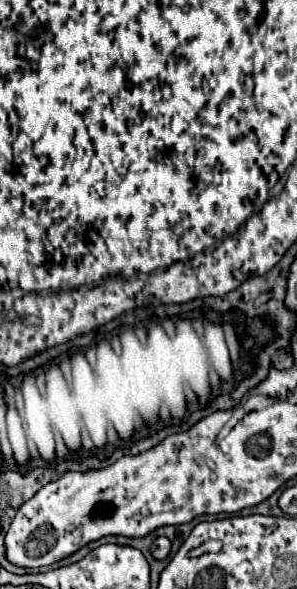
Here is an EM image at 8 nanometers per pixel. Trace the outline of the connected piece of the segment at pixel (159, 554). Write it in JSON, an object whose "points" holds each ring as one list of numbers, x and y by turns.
{"points":[[163,536,157,538,157,540,151,544,151,554,153,554,153,558,157,558,157,560,167,558,169,550,171,550,171,542,169,542,167,538,163,538]]}

